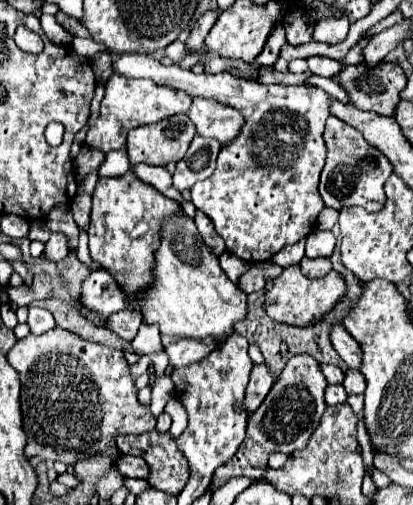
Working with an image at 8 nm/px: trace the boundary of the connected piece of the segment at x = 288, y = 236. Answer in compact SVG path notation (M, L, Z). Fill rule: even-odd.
M131 53L121 55L113 61L113 71L123 73L125 77L147 77L159 85L175 87L191 97L211 97L223 105L237 109L245 123L239 137L231 139L223 145L217 157L215 173L199 181L191 187L191 201L197 209L207 213L213 221L215 231L225 239L227 251L241 257L249 263L259 263L271 259L283 247L297 243L299 239L307 237L317 227L317 215L321 213L323 199L319 197L319 175L325 165L325 141L323 141L323 127L325 119L329 117L329 95L319 87L309 85L263 85L259 81L249 81L241 77L233 77L231 73L201 73L195 75L193 71L183 71L179 65L165 67L153 55L145 53Z

